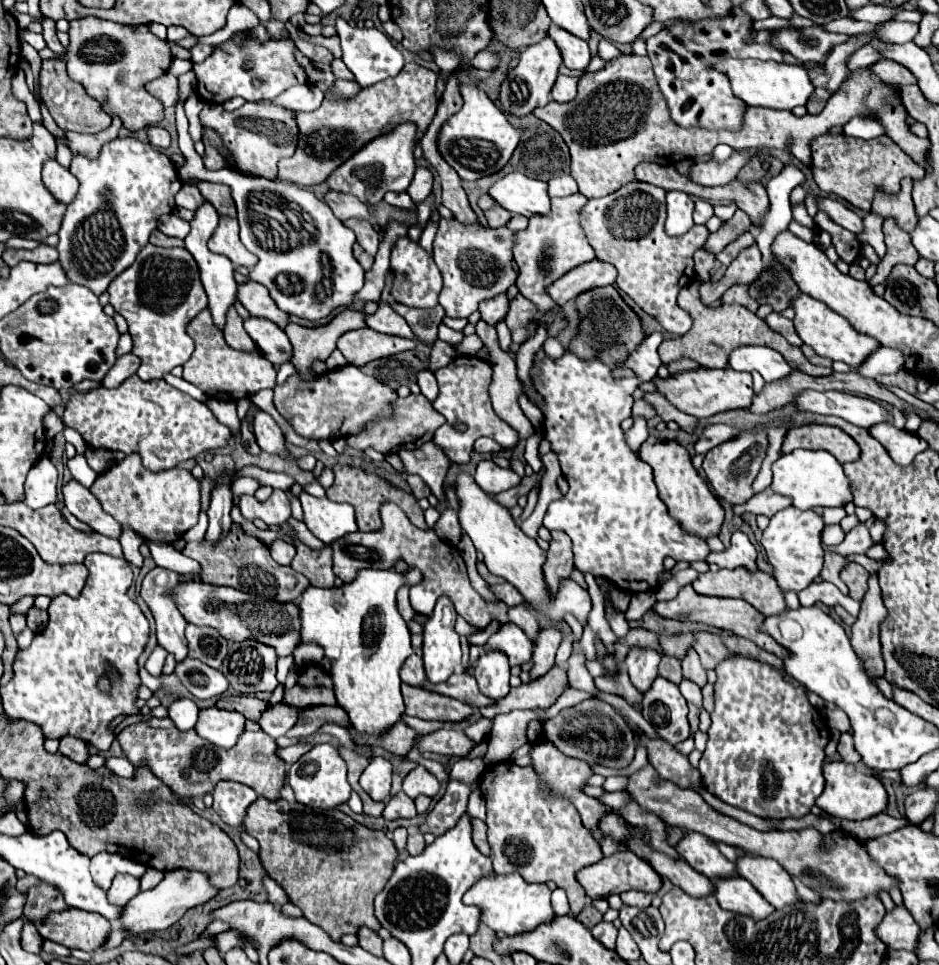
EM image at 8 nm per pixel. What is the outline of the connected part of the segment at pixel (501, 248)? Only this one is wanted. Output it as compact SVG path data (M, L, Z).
M455 217L439 221L437 237L433 241L433 259L443 275L439 303L449 317L469 317L477 311L481 301L507 293L517 279L517 271L513 269L513 245L515 233L507 227L493 229L461 223Z

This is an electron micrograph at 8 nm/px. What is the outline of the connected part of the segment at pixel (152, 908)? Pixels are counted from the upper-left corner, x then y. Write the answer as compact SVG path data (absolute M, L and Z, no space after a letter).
M193 869L169 871L169 873L165 873L165 879L155 889L139 893L133 901L129 901L119 923L121 923L121 927L129 929L133 935L143 933L143 931L167 929L173 923L177 923L189 909L211 901L213 897L217 897L217 893L219 893L219 889L209 881L207 873L193 871Z

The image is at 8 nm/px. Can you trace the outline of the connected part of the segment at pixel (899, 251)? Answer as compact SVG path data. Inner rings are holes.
M885 219L883 221L883 235L885 235L885 245L887 245L887 255L879 263L877 273L869 279L871 287L885 283L893 265L897 265L897 263L915 265L917 259L919 259L917 251L911 247L909 235L895 223L895 219Z

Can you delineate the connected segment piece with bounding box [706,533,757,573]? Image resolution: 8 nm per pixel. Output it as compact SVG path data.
M733 533L731 547L720 553L711 552L706 562L715 563L719 567L727 567L727 569L745 567L749 573L755 573L757 571L757 549L753 547L753 543L749 541L745 533Z

